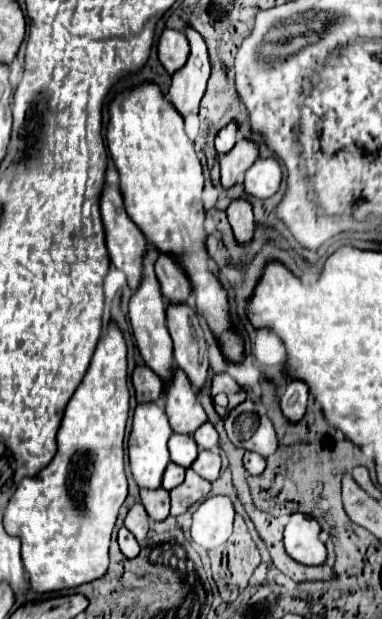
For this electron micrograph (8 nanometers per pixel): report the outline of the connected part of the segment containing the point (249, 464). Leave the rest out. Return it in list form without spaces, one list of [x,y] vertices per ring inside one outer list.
[[[245,452],[243,464],[249,470],[249,474],[253,474],[253,476],[257,476],[257,474],[261,474],[265,470],[265,458],[261,454],[257,454],[257,452]]]

